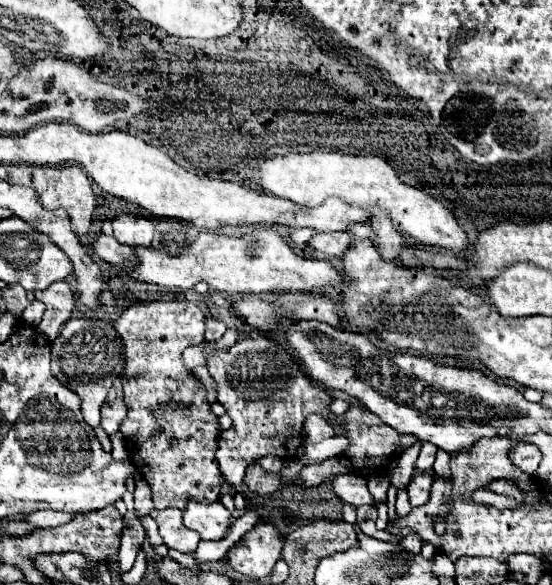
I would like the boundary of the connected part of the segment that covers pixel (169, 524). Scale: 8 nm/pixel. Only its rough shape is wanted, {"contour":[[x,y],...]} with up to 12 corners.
{"contour":[[179,508],[151,510],[167,548],[191,554],[199,534],[183,526]]}

